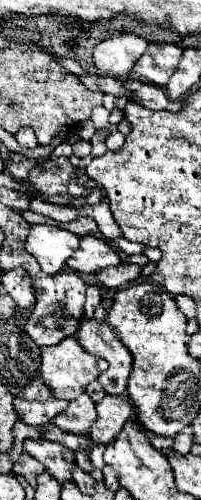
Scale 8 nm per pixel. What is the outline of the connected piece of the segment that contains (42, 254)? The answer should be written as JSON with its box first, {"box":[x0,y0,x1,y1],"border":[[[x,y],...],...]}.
{"box":[26,225,80,275],"border":[[[32,225],[26,239],[26,251],[36,257],[38,265],[48,275],[58,273],[76,247],[80,247],[78,235],[52,225]]]}

